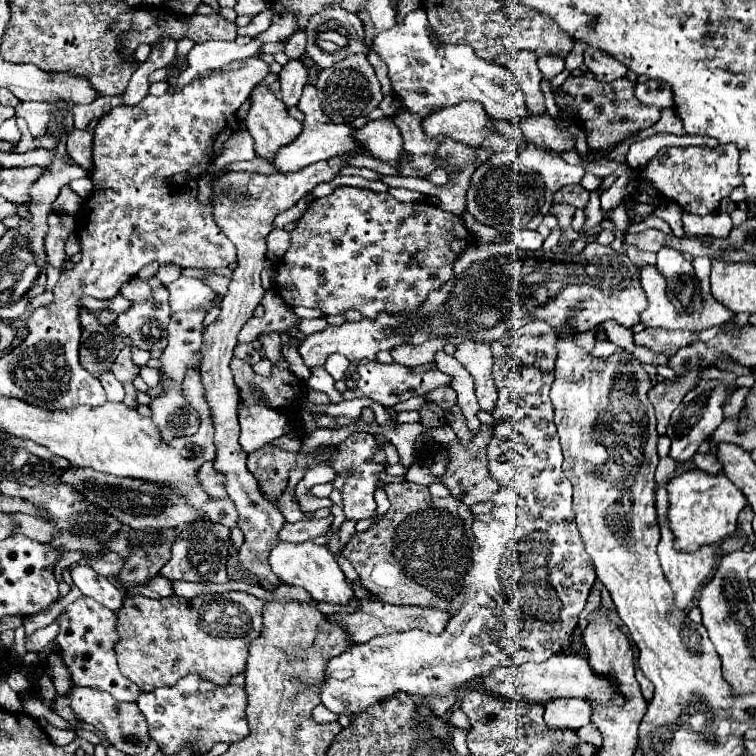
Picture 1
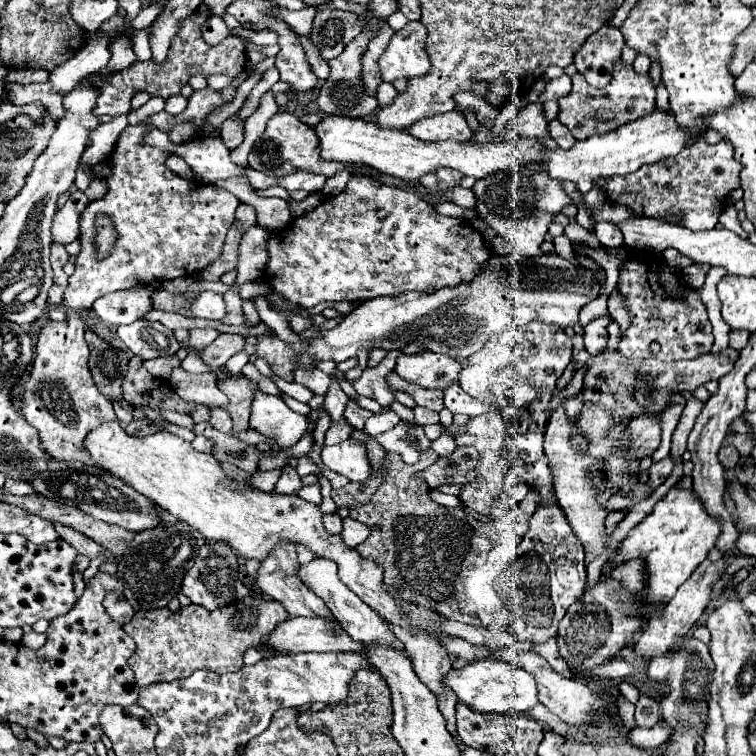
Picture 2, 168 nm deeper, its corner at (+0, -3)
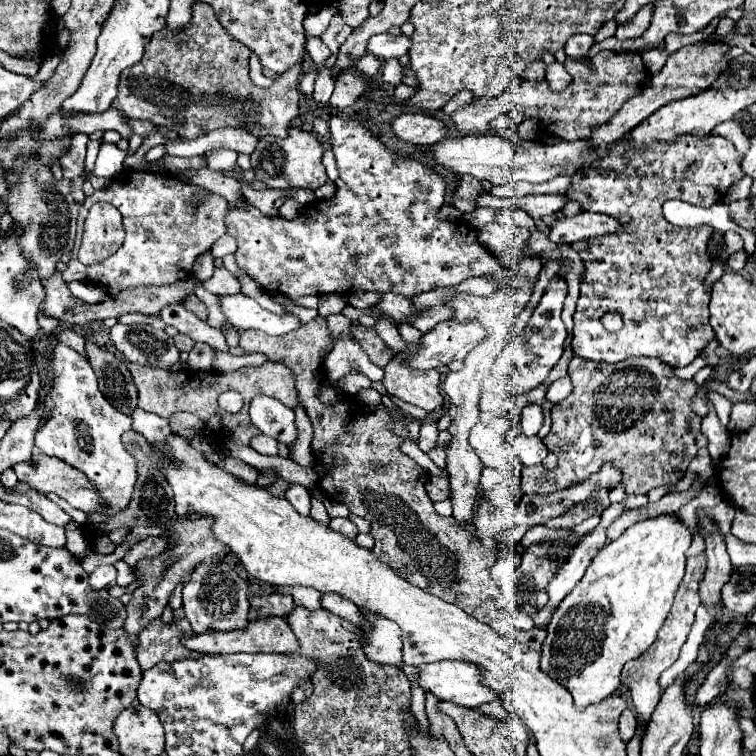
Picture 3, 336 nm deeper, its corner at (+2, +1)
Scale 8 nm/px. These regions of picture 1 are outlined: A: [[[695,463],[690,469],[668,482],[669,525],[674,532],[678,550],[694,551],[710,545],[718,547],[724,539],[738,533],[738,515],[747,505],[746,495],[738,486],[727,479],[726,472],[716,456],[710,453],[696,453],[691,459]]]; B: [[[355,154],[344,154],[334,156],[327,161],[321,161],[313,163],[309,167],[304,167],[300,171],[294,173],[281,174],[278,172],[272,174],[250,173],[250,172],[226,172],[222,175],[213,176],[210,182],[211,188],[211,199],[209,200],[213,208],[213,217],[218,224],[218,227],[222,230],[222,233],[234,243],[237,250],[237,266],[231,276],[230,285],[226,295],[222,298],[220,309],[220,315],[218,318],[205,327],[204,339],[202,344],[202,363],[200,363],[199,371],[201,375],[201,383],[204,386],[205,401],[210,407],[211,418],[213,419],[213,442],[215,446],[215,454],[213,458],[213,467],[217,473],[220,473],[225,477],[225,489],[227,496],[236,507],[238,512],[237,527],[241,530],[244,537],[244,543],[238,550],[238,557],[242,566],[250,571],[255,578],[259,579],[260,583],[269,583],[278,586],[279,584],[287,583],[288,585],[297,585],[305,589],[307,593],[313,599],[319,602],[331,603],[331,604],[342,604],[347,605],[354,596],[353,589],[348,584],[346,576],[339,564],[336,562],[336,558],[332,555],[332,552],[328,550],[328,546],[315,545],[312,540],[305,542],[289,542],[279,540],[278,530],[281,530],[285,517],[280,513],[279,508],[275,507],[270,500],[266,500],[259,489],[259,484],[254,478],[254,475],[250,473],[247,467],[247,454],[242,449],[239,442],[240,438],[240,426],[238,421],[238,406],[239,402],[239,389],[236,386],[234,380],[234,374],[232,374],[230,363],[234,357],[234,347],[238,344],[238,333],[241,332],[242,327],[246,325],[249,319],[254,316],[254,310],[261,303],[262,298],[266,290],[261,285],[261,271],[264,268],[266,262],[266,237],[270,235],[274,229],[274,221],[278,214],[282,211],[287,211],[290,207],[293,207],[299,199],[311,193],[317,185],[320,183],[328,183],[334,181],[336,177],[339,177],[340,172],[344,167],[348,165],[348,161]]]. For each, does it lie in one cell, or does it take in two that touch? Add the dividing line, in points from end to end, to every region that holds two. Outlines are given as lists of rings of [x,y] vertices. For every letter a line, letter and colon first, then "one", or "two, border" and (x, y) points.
A: two, border (694, 466), (713, 473), (720, 469), (722, 470)
B: two, border (279, 540), (270, 549), (268, 561), (271, 570), (281, 583)

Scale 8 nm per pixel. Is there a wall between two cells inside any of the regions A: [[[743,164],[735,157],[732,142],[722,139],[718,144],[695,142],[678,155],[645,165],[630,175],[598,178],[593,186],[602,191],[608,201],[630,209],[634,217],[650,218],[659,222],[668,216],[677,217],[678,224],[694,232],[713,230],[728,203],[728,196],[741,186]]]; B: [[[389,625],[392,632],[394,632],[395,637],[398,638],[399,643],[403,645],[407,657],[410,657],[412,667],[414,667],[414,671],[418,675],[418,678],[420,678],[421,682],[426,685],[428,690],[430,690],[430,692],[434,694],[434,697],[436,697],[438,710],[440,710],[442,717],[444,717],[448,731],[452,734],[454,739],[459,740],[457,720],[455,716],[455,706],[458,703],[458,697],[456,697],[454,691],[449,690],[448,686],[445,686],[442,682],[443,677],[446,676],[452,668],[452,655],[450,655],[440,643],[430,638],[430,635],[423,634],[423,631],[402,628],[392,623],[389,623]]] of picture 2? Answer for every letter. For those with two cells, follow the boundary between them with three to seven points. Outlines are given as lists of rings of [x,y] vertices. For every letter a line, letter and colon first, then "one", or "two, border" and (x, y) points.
A: one
B: one

